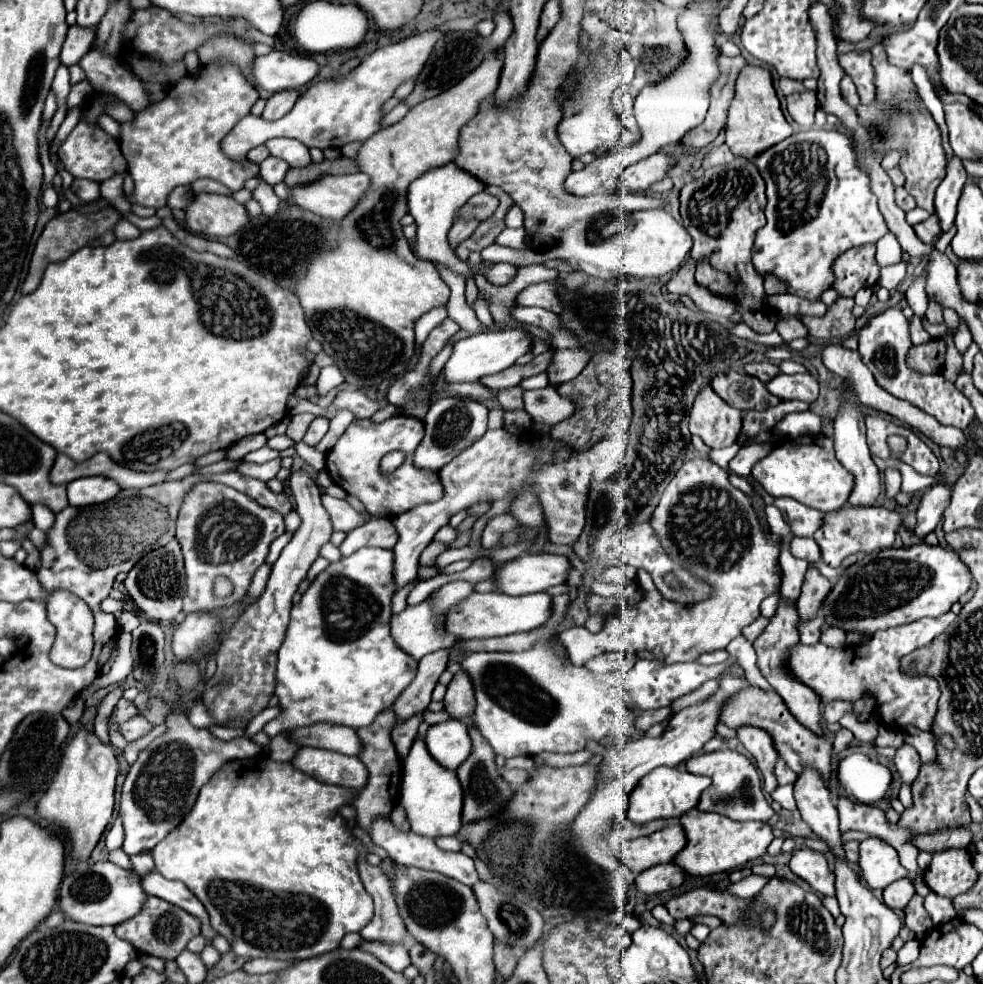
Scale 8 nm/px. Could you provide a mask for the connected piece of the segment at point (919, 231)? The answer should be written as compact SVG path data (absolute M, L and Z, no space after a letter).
M930 216L928 220L916 224L916 226L914 226L914 232L916 232L916 236L918 236L922 242L926 242L926 244L930 244L932 240L936 240L936 236L940 234L936 216Z

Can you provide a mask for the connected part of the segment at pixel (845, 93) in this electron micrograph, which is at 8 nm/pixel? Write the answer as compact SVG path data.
M844 76L842 78L842 84L840 84L840 88L842 88L842 98L844 100L848 100L854 108L858 106L858 94L856 94L856 86L854 86L854 82L852 82L852 78L848 78L848 76Z

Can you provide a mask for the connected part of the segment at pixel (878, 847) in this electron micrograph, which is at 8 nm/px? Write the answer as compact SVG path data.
M874 836L860 844L860 868L870 888L886 888L894 880L908 876L908 870L900 864L898 852L888 842Z

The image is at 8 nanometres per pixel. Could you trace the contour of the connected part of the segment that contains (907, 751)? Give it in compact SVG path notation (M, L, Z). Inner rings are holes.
M904 744L902 752L896 752L894 764L896 764L896 770L898 770L900 776L902 776L902 782L912 784L912 782L916 780L916 774L918 774L918 770L920 770L920 764L922 764L922 762L920 762L918 752L916 752L912 746Z

